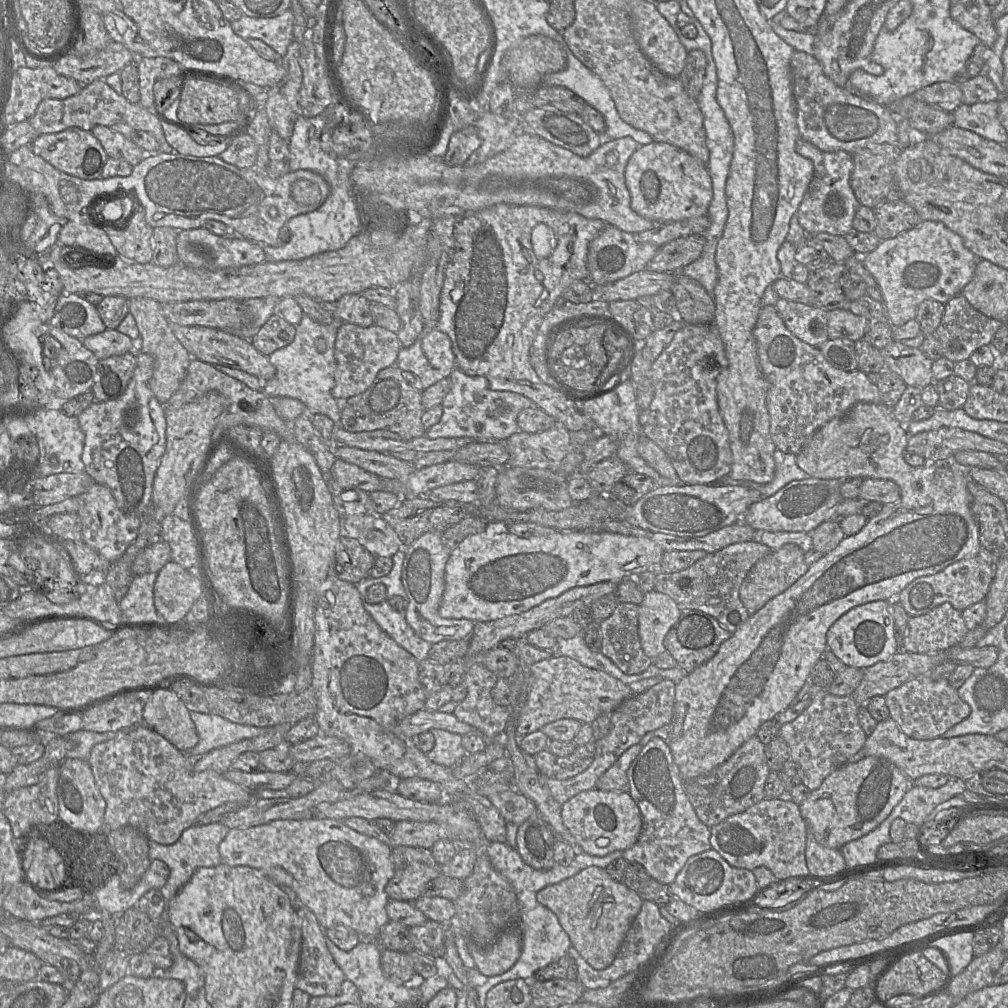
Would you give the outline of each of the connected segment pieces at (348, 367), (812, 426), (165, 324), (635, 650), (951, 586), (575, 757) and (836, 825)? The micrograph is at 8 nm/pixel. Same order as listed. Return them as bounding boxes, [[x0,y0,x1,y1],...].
[[332,322,402,401],[753,305,881,454],[129,298,192,406],[599,603,652,675],[897,554,994,616],[535,741,595,780],[799,756,911,849]]

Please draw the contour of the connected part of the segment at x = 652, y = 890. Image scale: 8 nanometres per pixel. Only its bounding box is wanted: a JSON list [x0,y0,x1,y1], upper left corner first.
[622,862,674,905]

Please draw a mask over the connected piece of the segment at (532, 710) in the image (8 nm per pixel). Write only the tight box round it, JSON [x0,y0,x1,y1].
[516,656,632,737]

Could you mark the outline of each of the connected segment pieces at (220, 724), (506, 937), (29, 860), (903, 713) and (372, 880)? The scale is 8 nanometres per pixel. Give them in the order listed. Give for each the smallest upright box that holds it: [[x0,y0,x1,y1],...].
[[186,711,265,756],[469,931,522,976],[23,838,66,892],[884,674,971,740],[219,819,394,940]]

